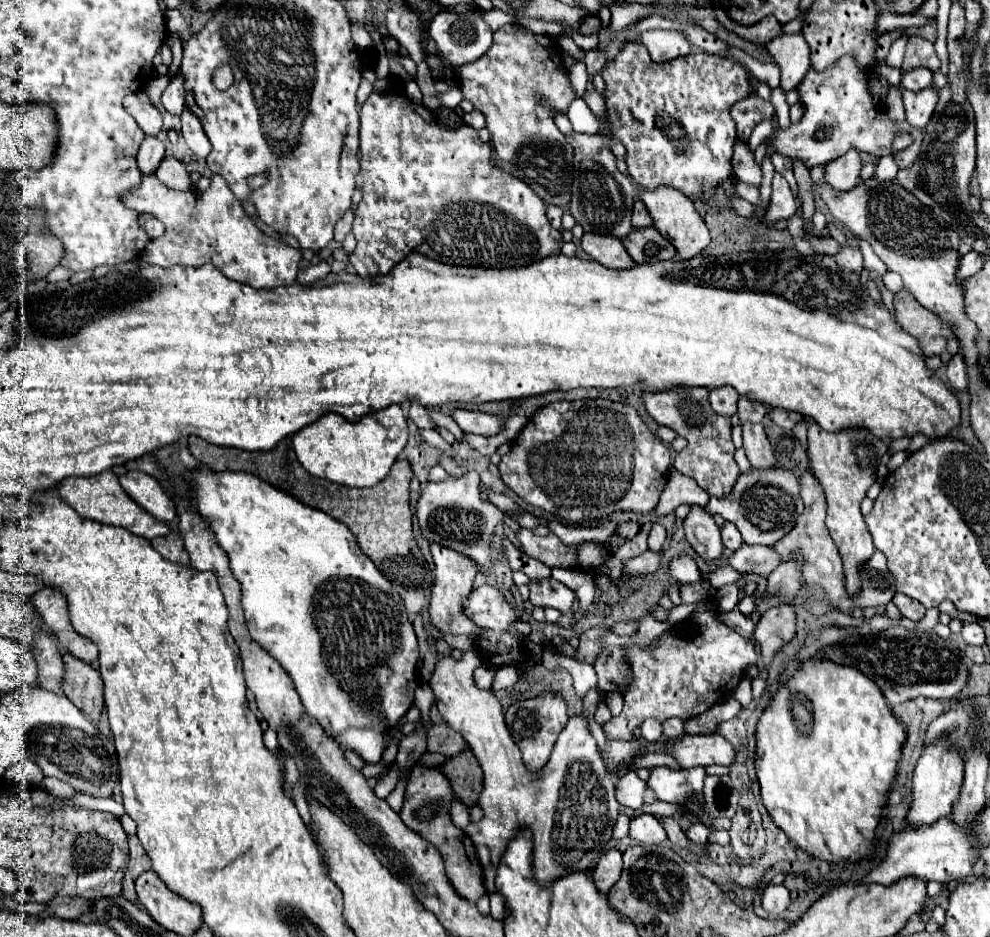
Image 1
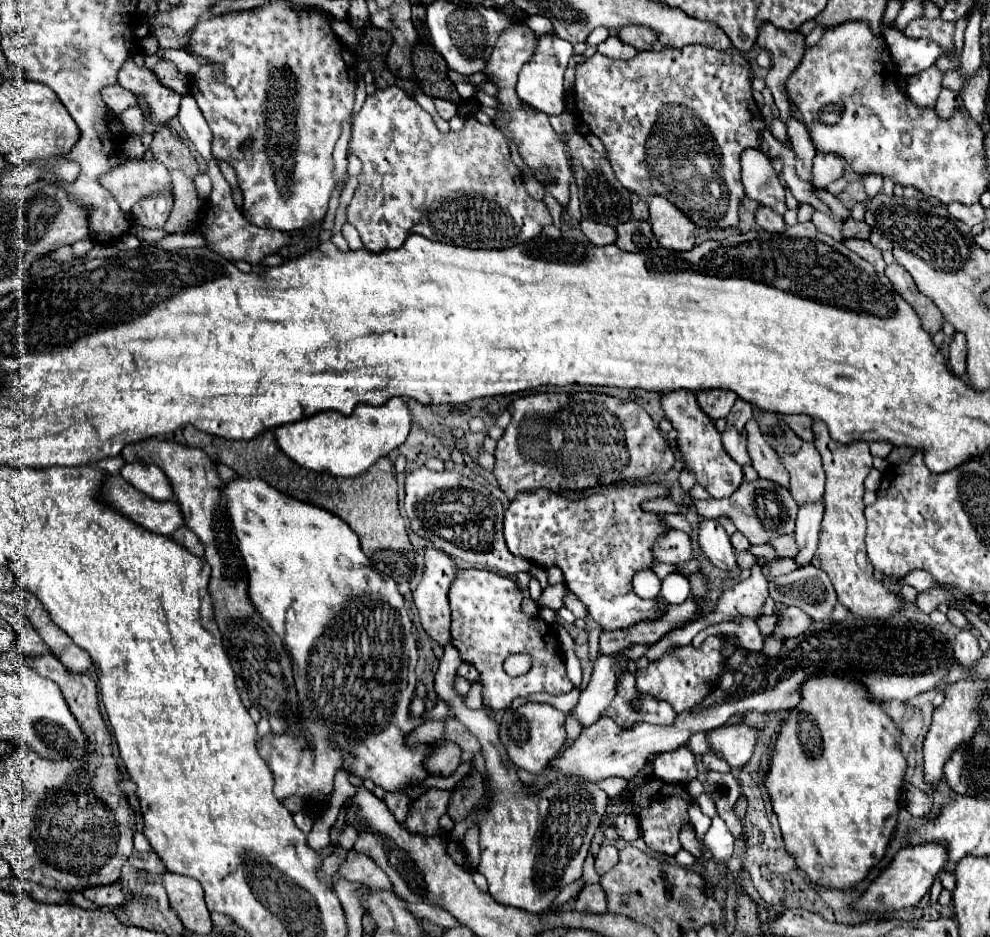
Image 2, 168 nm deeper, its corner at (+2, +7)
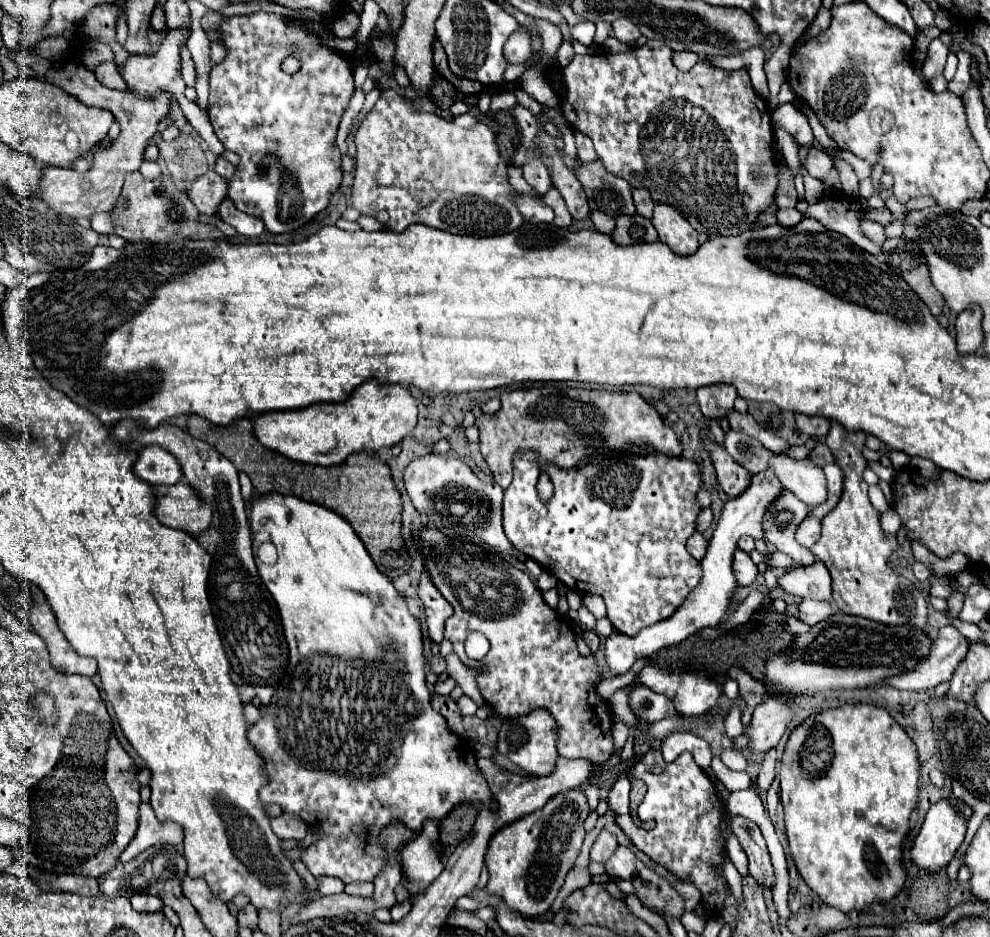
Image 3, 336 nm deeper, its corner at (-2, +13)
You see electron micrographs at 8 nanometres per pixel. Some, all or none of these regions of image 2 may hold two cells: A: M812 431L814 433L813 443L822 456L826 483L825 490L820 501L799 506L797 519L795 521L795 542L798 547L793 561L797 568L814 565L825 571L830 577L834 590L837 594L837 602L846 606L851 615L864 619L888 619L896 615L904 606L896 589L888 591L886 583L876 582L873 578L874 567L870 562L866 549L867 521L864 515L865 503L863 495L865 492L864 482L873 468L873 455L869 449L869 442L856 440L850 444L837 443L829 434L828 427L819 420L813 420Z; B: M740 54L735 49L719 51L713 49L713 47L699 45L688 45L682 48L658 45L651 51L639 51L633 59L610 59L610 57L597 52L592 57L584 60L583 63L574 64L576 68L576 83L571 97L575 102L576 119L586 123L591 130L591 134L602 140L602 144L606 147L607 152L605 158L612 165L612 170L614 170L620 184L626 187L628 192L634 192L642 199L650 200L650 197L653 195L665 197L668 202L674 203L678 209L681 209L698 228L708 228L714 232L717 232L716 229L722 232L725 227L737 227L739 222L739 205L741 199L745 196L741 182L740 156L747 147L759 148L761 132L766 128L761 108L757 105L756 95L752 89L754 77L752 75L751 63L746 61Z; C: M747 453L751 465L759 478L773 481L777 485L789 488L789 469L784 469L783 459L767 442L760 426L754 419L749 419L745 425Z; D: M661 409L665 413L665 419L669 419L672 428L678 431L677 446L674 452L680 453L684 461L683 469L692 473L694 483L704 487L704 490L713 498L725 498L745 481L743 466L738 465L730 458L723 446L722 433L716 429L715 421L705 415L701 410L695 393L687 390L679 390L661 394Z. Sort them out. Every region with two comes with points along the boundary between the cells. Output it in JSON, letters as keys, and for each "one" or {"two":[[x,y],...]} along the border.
{"A":{"two":[[821,499],[823,502],[823,513],[818,532],[817,547],[811,563]]},"B":"one","C":"one","D":"one"}

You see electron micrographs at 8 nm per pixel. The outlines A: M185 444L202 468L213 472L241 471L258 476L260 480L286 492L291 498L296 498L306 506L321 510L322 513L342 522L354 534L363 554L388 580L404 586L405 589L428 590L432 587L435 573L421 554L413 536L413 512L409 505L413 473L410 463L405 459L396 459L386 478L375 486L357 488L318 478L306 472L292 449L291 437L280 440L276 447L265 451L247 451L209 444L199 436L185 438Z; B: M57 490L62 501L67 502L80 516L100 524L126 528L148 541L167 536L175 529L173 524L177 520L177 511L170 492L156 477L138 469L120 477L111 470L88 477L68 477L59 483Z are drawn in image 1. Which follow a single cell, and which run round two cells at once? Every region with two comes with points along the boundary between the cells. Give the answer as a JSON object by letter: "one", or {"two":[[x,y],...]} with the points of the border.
{"A":"one","B":{"two":[[119,477],[118,481],[121,487],[136,502],[153,517],[172,524]]}}

